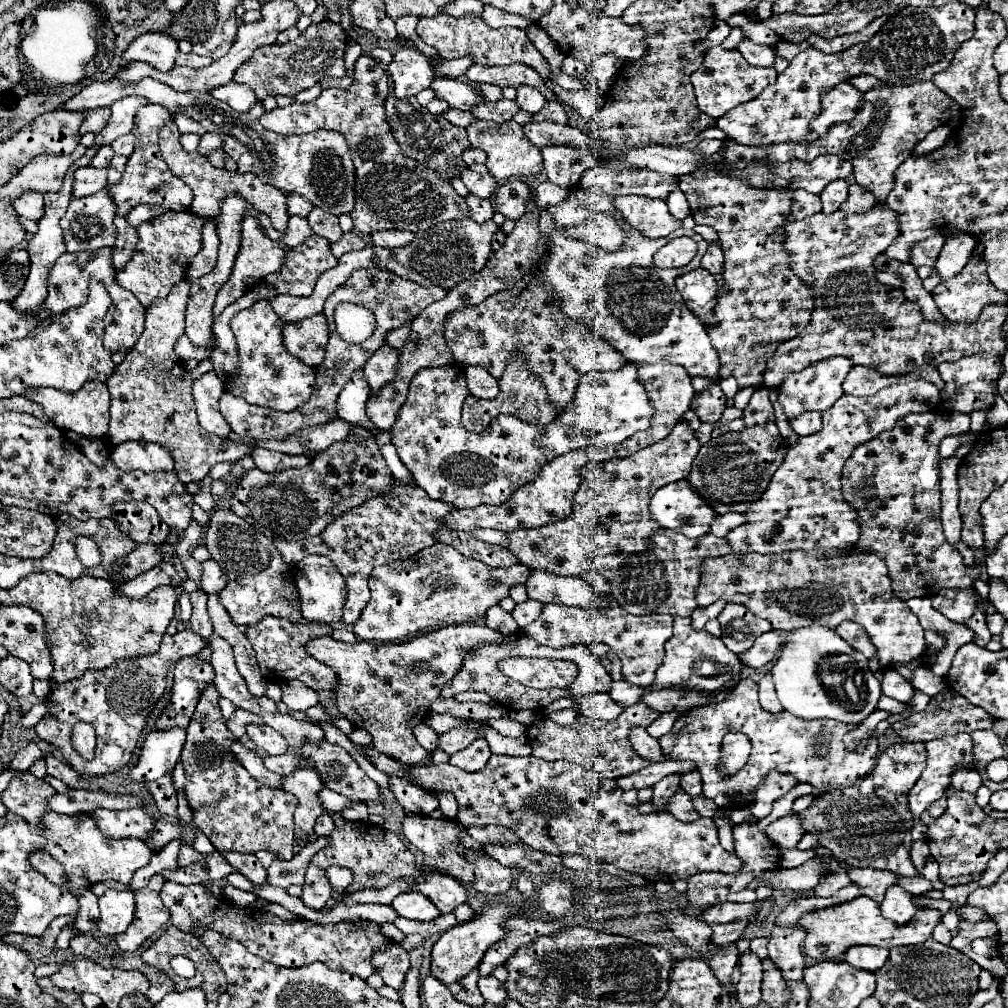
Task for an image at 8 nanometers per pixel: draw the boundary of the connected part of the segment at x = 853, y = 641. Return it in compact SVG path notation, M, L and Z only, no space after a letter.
M842 622L836 632L858 652L862 652L866 658L872 658L876 654L876 648L874 644L870 642L866 630L860 626L860 624L854 624L854 622Z

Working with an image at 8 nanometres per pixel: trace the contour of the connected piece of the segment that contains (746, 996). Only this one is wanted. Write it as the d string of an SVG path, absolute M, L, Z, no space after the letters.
M742 954L740 958L740 980L736 984L738 1002L742 1006L752 1006L760 1002L760 980L762 980L762 964L756 954Z

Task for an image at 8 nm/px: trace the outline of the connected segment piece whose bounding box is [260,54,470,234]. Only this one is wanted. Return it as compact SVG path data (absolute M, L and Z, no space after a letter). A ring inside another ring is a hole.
M362 54L354 64L354 84L350 88L328 88L314 102L294 102L286 108L266 110L260 122L272 132L288 136L314 130L336 130L344 134L356 166L356 208L350 216L354 230L360 234L378 230L408 230L416 234L446 220L470 218L466 200L456 194L448 180L402 154L384 114L386 94L388 76L384 68L374 58Z

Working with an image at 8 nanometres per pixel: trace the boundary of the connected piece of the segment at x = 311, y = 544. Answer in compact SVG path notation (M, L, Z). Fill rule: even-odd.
M394 486L390 494L368 498L366 502L362 502L362 506L348 510L342 518L330 522L330 526L326 526L318 536L309 536L298 541L274 540L274 544L290 566L296 566L308 554L328 556L344 576L350 590L342 620L346 624L354 624L356 618L362 614L366 602L370 600L368 578L374 566L410 558L435 544L434 530L438 530L438 520L450 510L454 508L438 500L430 500L420 486Z

